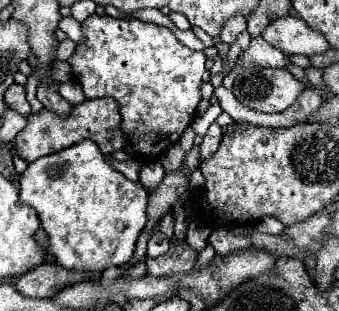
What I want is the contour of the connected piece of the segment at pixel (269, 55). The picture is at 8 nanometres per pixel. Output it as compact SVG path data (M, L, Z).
M257 37L257 39L251 39L251 45L239 57L237 67L223 79L222 83L225 87L232 88L237 75L245 69L253 69L253 67L285 69L285 67L289 67L289 63L291 61L283 51L271 47L263 37Z

